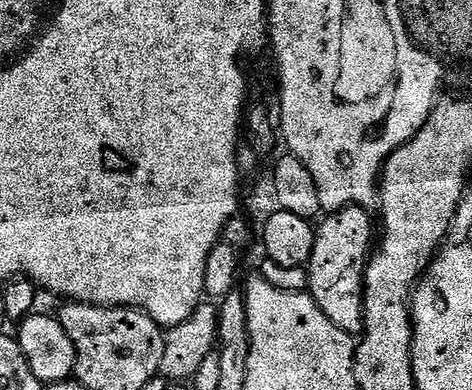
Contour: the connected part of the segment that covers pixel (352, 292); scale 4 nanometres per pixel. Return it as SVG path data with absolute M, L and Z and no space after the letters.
M355 205L325 214L316 227L314 253L307 266L308 294L338 329L353 337L364 334L364 270L374 247L374 219L368 214L365 208Z

